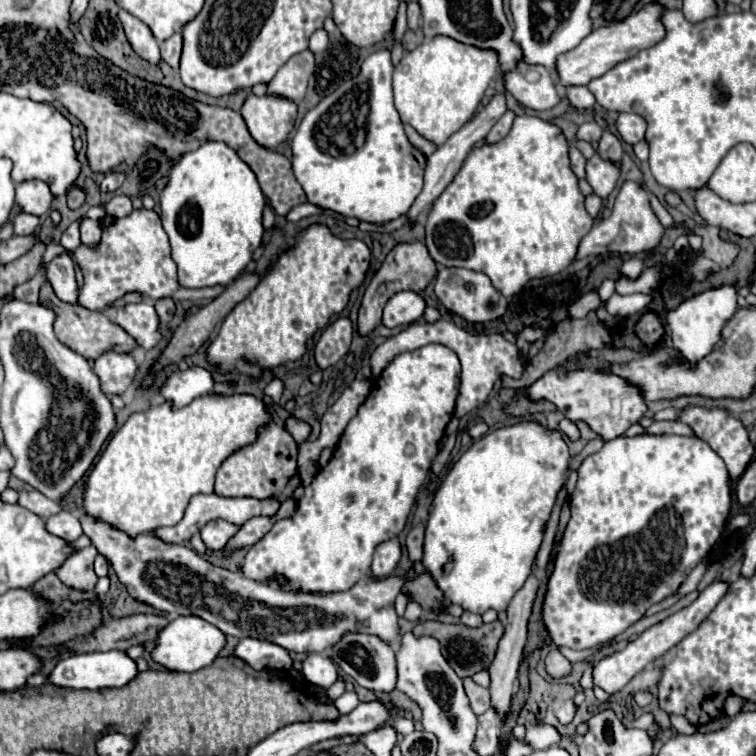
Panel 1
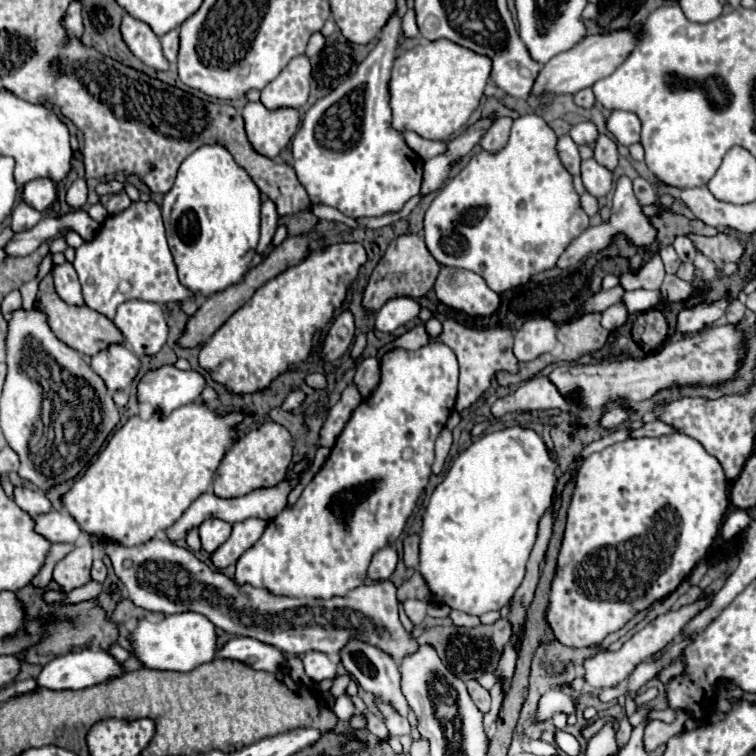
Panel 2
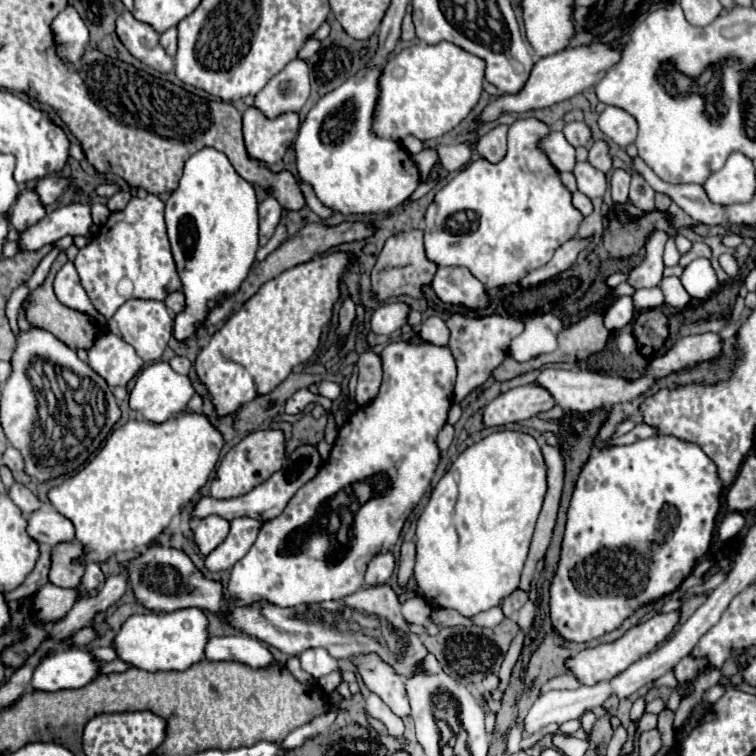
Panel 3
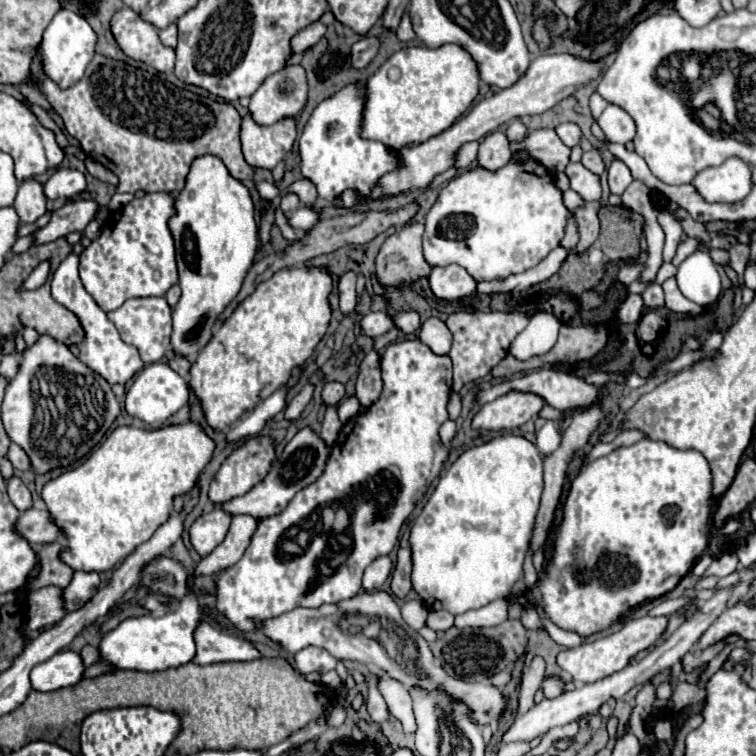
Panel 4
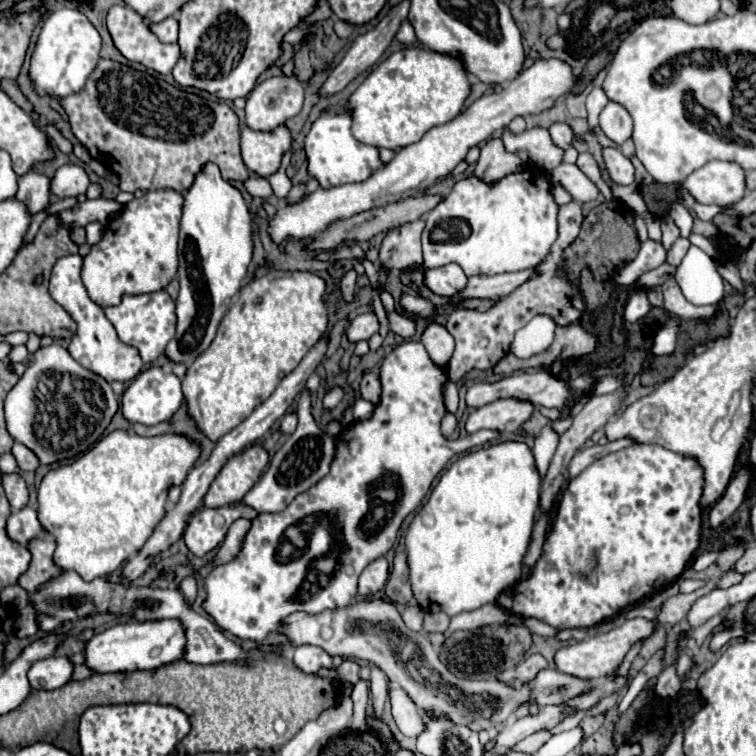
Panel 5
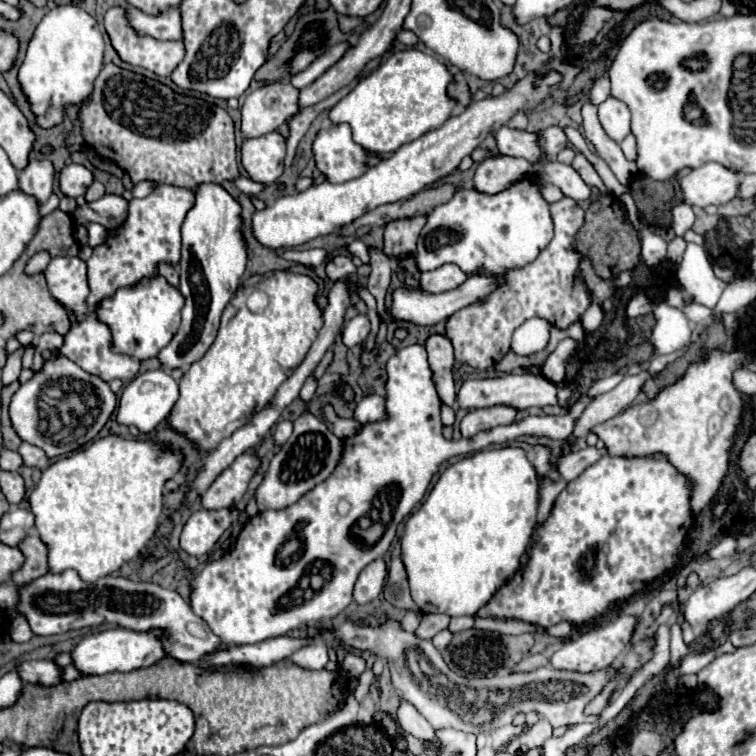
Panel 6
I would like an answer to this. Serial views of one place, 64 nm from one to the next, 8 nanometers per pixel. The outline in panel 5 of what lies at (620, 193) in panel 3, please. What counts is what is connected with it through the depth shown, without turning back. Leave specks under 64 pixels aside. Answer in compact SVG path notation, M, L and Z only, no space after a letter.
M606 146L606 148L602 148L602 156L604 156L606 168L608 168L614 182L634 184L634 166L618 148Z

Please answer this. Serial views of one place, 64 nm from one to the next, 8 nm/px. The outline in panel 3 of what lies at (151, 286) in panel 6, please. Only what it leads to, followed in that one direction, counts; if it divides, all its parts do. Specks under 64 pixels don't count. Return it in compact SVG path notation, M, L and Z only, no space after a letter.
M128 300L118 308L118 312L112 316L112 320L116 322L120 336L130 346L134 346L134 350L138 352L138 356L144 362L160 360L160 356L164 354L168 340L172 336L172 316L168 314L168 308L164 302L160 302L160 300Z

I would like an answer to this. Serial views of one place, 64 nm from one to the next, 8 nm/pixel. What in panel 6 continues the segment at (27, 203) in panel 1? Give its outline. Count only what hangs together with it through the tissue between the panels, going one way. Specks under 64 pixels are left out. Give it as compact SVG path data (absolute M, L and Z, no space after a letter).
M68 164L60 172L60 190L64 196L82 196L94 182L94 174L80 164Z

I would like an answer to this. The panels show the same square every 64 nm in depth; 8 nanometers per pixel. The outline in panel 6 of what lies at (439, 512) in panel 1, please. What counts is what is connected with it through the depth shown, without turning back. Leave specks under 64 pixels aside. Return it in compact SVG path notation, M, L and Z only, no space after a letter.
M494 448L494 450L484 450L484 452L476 452L474 456L468 456L468 458L462 458L458 462L454 462L452 466L448 466L438 482L434 484L434 488L430 490L426 502L406 520L406 526L404 526L404 536L400 540L400 546L402 546L402 562L406 566L406 572L408 572L408 582L410 582L410 592L412 592L412 600L416 602L418 610L422 614L432 614L432 612L438 612L438 614L448 614L448 616L468 616L468 614L474 614L480 606L484 606L492 596L494 592L520 568L520 558L530 542L530 536L532 536L532 530L536 526L536 508L538 508L538 480L536 480L536 470L534 466L528 462L526 454L522 448Z

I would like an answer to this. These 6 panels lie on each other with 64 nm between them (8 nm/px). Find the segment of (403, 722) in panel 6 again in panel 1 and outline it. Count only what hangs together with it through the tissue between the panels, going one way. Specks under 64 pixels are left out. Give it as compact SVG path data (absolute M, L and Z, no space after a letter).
M346 634L334 648L332 648L332 660L350 676L354 678L362 688L372 692L386 692L390 694L396 690L396 658L390 644L382 642L376 636L370 634Z

